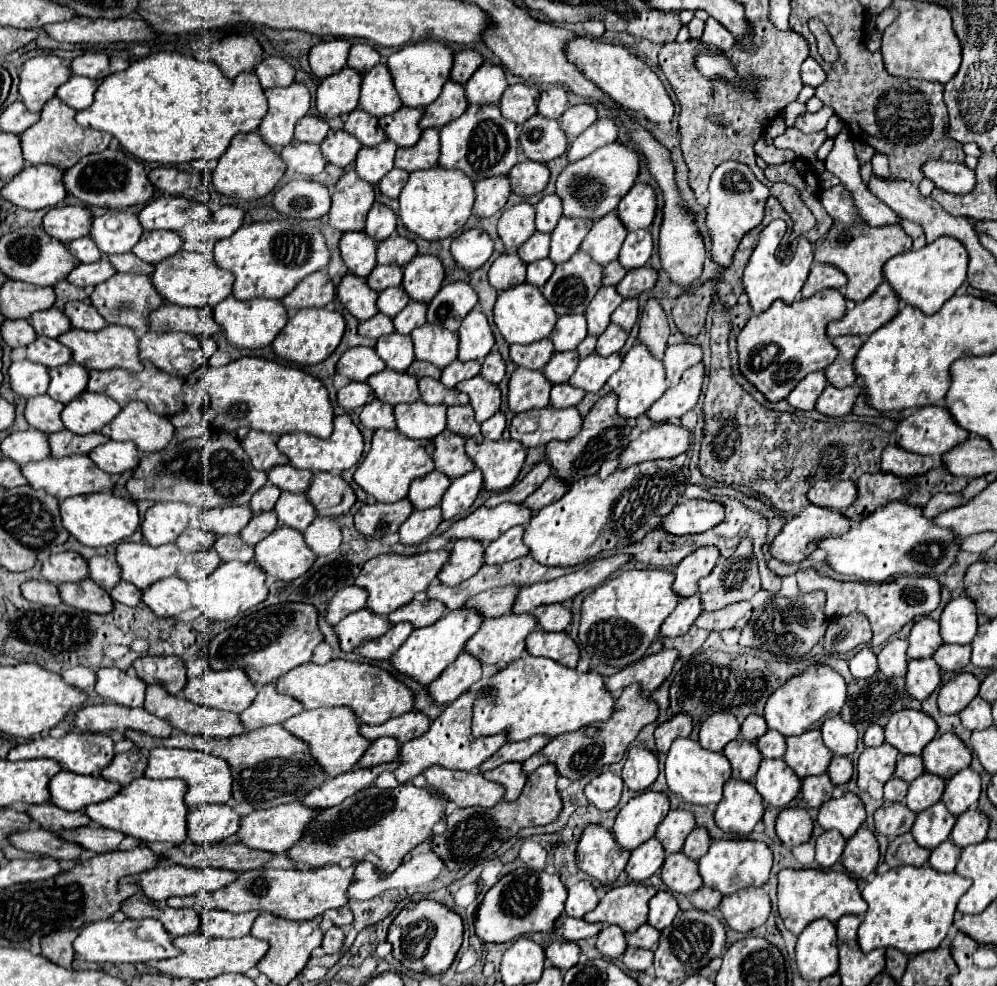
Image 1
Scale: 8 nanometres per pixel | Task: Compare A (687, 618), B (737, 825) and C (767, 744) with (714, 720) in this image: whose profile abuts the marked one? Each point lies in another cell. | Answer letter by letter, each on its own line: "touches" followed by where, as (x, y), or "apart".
A: apart
B: apart
C: apart

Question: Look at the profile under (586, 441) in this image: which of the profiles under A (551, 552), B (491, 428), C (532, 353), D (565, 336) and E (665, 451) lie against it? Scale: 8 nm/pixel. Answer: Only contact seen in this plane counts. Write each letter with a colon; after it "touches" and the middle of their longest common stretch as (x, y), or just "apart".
A: touches (583, 477)
B: apart
C: apart
D: apart
E: touches (623, 449)

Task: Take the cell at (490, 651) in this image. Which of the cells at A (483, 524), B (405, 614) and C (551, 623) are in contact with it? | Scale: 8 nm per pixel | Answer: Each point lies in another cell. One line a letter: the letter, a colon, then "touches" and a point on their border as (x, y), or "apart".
A: apart
B: apart
C: touches (535, 620)

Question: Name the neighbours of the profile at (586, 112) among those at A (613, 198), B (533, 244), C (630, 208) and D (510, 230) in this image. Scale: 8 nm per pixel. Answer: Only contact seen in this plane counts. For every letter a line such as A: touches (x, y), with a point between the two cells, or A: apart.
A: apart
B: apart
C: apart
D: apart

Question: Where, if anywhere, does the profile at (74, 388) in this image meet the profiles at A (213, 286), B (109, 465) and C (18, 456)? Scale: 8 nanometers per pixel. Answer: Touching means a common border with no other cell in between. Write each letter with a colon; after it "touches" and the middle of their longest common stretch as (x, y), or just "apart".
A: apart
B: apart
C: apart

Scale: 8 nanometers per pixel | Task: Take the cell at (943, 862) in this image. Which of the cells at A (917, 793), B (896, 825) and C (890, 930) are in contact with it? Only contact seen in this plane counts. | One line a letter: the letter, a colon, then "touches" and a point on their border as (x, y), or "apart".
A: apart
B: apart
C: touches (938, 870)

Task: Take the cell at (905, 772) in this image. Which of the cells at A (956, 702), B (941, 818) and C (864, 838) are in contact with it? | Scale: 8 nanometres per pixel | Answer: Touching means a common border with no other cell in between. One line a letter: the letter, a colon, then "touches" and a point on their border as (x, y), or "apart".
A: apart
B: apart
C: apart

